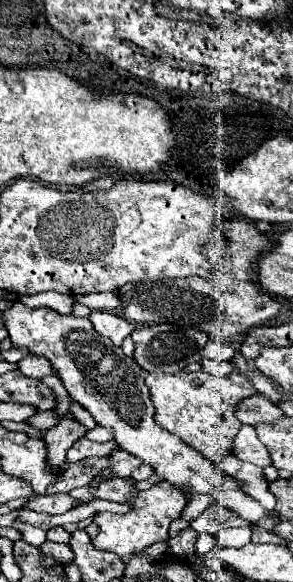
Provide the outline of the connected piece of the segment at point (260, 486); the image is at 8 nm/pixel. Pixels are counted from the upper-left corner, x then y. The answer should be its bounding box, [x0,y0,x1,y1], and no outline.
[147,372,275,512]

